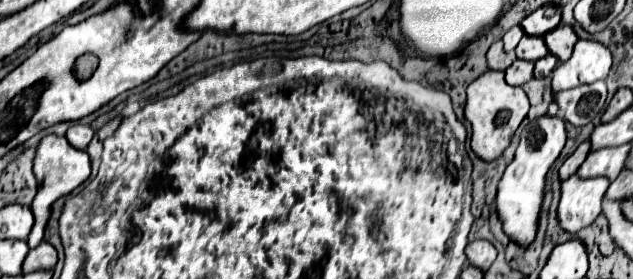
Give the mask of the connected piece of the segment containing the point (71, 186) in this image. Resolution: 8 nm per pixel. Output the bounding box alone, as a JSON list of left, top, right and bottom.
[26,135,90,249]

